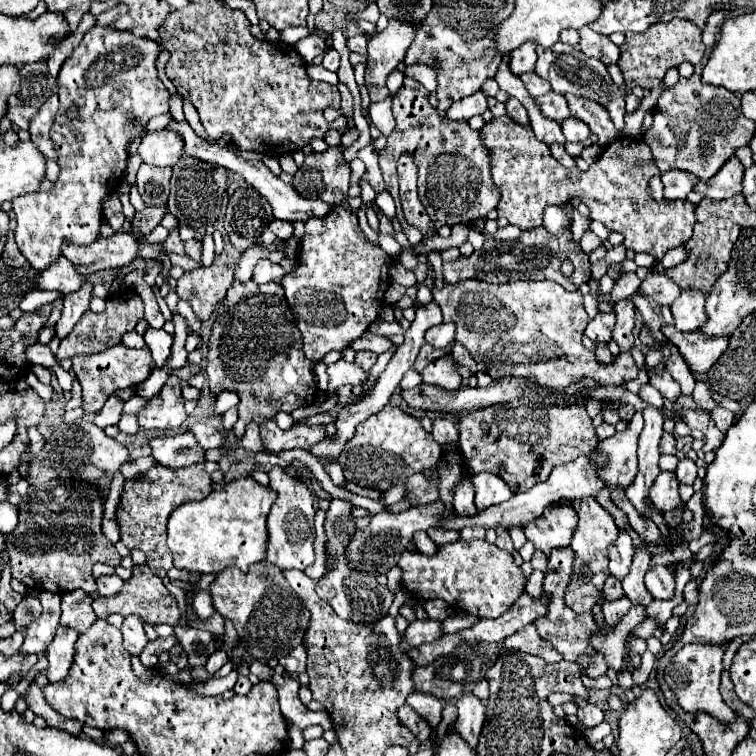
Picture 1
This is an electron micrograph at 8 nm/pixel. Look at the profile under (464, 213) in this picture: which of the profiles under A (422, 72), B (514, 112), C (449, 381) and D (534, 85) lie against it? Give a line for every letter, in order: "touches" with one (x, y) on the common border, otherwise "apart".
A: touches (419, 83)
B: apart
C: apart
D: apart

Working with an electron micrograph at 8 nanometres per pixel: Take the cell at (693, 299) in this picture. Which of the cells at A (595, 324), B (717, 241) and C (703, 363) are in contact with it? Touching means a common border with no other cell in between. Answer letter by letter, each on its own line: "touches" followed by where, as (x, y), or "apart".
A: apart
B: touches (696, 290)
C: touches (684, 331)

